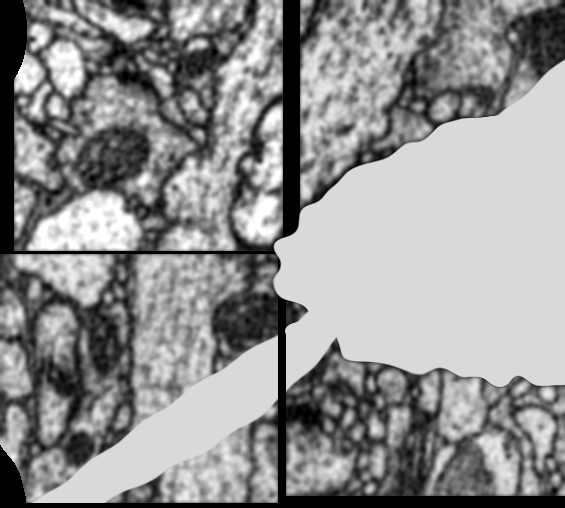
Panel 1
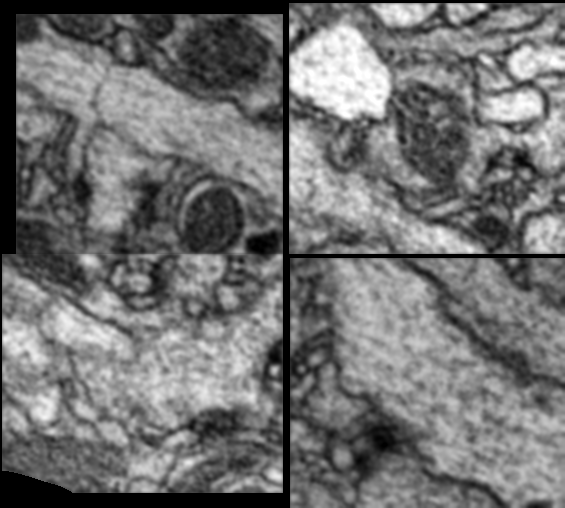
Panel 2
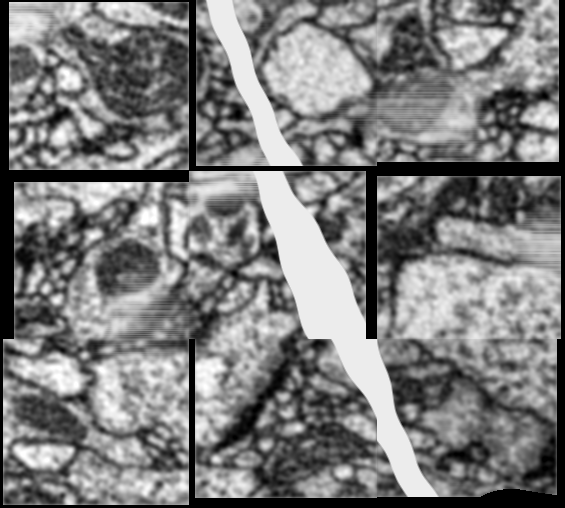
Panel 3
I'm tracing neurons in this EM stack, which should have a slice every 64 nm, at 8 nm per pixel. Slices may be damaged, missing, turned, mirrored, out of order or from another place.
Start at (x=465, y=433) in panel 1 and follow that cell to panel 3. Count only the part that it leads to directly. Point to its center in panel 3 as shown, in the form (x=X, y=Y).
(x=61, y=374)

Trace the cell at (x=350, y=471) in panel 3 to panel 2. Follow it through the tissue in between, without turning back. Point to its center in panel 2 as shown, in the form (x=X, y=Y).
(x=271, y=474)

